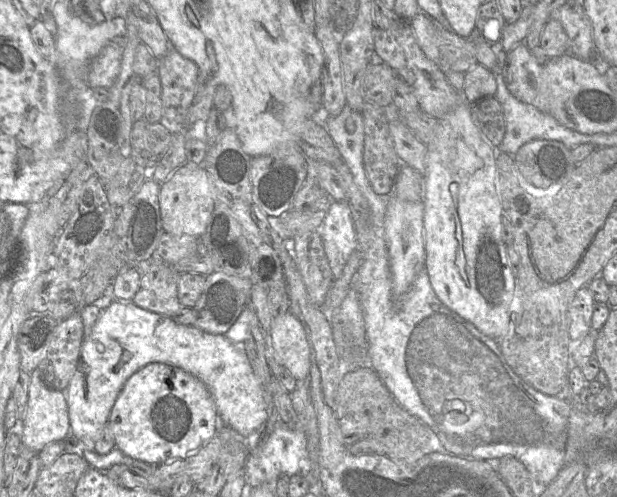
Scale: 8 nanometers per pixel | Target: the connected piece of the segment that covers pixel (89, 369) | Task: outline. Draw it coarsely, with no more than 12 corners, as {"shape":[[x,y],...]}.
{"shape":[[113,301],[64,390],[92,446],[125,382],[199,378],[242,436],[268,417],[245,342]]}

